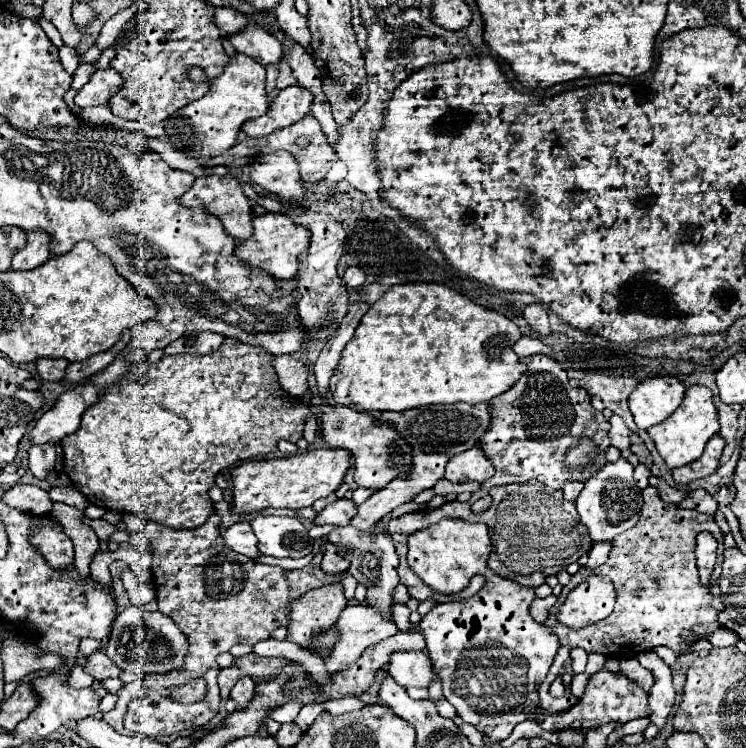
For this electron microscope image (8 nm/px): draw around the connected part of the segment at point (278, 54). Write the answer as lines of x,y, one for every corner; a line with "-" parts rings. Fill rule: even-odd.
249,23
245,31
237,35
229,35
229,39
239,53
253,57
263,67
271,63
279,63
283,59
283,45
257,23

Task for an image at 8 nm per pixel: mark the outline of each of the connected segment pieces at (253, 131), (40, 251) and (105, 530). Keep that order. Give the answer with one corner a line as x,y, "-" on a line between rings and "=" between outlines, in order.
299,85
285,87
275,95
275,99
269,105
269,111
263,117
243,123
243,131
249,137
271,135
273,131
285,129
303,119
311,111
311,103
313,95
307,89
=
27,231
27,247
13,257
13,269
35,269
49,259
49,235
45,231
=
83,515
83,523
89,525
89,527
97,533
97,537
99,537
101,541
107,541
109,535
111,535
113,531
117,531
117,527
111,525
111,523
107,523
105,519
89,519
89,517

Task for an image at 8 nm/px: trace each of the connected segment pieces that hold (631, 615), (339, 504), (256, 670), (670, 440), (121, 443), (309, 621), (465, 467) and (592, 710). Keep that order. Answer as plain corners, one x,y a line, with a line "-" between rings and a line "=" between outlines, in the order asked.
645,487
643,509
637,525
617,535
607,563
597,569
615,583
617,603
613,615
609,615
605,623
597,623
585,631
569,631
557,623
558,608
565,601
567,593
585,577
593,575
591,569
579,569
579,573
571,577
571,583
563,587
545,625
559,637
561,645
569,649
581,647
587,653
627,657
653,651
659,645
673,649
677,655
685,653
687,643
679,637
681,631
691,629
697,635
705,635
719,629
717,613
721,611
721,603
715,601
715,595
711,595
705,585
701,585
693,553
695,537
705,529
705,523
715,523
715,519
699,511
685,511
677,505
663,503
655,487
=
337,499
335,503
327,505
313,523
315,525
349,525
353,515
357,515
357,505
351,499
=
249,653
245,657
237,657
235,663
227,669
221,669
221,697
223,701
229,699
229,691
241,677
251,677
255,685
267,683
281,675
281,669
291,663
285,657
259,657
=
693,385
685,391
685,399
677,407
677,411
669,419
665,419
663,423
647,429
647,433
655,441
657,451
663,457
663,461
667,463
667,467
675,469
675,467
695,461
703,453
707,441
715,433
719,433
719,429
721,429
721,425
719,425
719,417
717,417
717,407
713,405
711,389
701,387
701,385
=
225,339
225,343
209,353
209,355
165,355
159,363
149,365
145,375
137,375
137,365
129,371
129,375
125,379
121,379
121,383
105,387
105,391
99,395
99,401
89,407
89,411
85,411
83,419
81,419
81,427
77,433
65,437
61,441
63,447
63,467
65,473
69,475
71,483
97,507
103,507
107,511
117,511
117,513
137,513
141,515
145,521
153,521
159,523
163,527
169,529
195,529
199,525
205,523
205,519
211,515
213,511
213,501
207,495
209,487
215,485
215,475
221,473
227,467
233,467
241,461
255,461
255,459
265,459
269,453
277,451
277,443
281,439
289,441
289,439
301,439
303,437
303,425
305,425
305,417
315,413
311,407
305,407
299,399
295,397
285,397
283,389
277,383
277,373
271,365
273,355
269,355
265,349
261,347
253,347
253,345
245,345
239,343
237,339
=
331,583
319,589
307,591
303,597
289,603
289,625
287,639
305,645
315,633
329,629
347,607
343,597
343,585
=
473,447
461,455
451,457
445,469
445,479
453,483
463,483
463,481
483,483
493,475
495,475
493,465
489,463
489,459
485,459
485,453
481,451
481,447
=
601,671
589,679
585,695
575,707
571,707
565,713
549,715
549,719
545,719
545,723
543,723
543,727
547,731
561,731
561,729
587,731
587,729
593,729
593,727
599,727
599,725
605,725
611,721
627,723
631,719
639,719
639,717
649,715
647,699
649,699
649,695
643,689
639,689
633,681
629,681
625,675
613,675
609,671

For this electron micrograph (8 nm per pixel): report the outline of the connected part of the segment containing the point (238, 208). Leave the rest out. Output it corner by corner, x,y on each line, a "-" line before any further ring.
211,175
211,177
195,179
195,183
189,187
189,191
181,195
181,205
183,207
197,207
197,205
201,205
209,215
215,215
223,223
225,233
235,237
237,241
245,241
253,233
251,201
243,195
243,189
239,185
239,181
235,177
231,177
231,175
223,175
223,177

